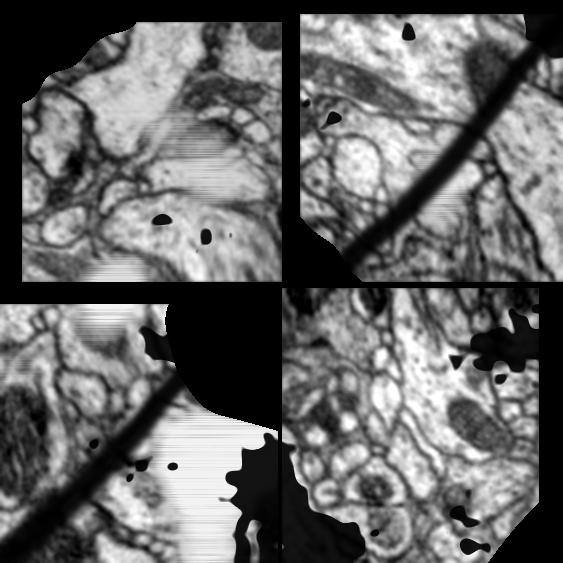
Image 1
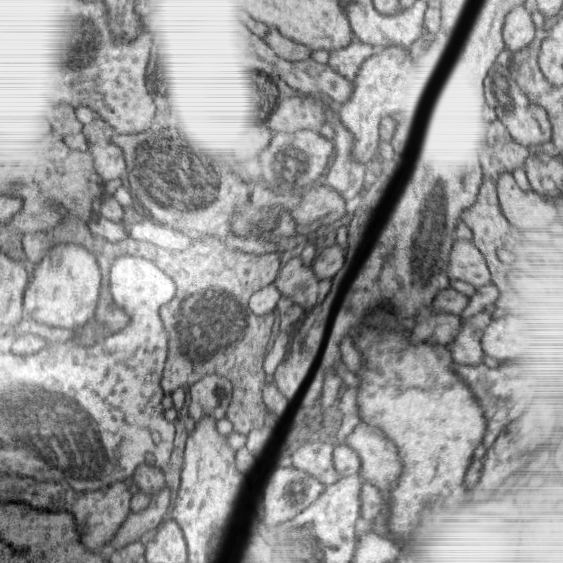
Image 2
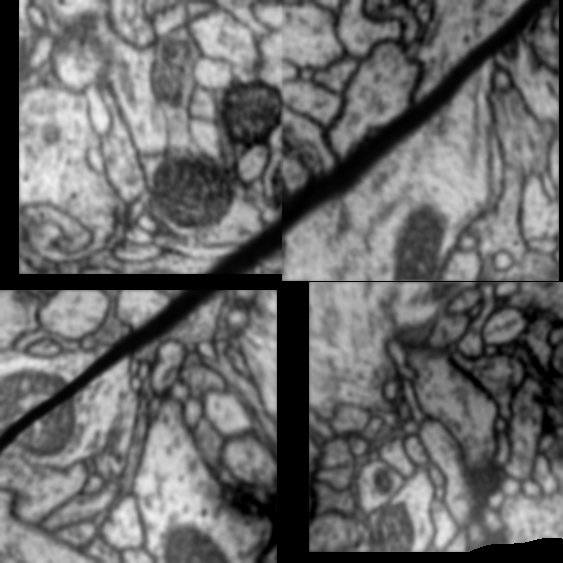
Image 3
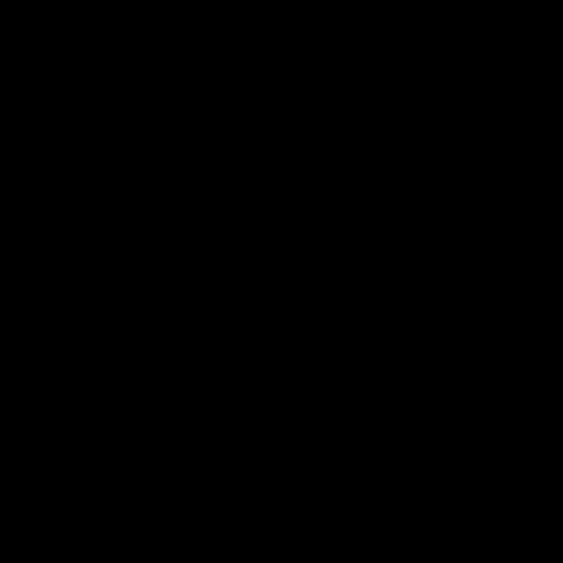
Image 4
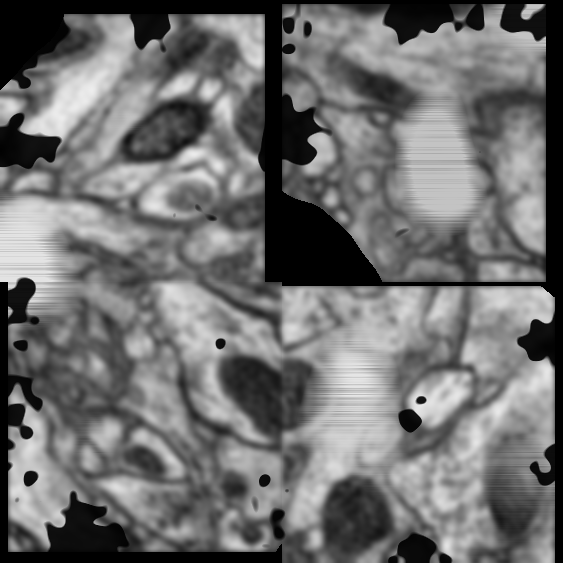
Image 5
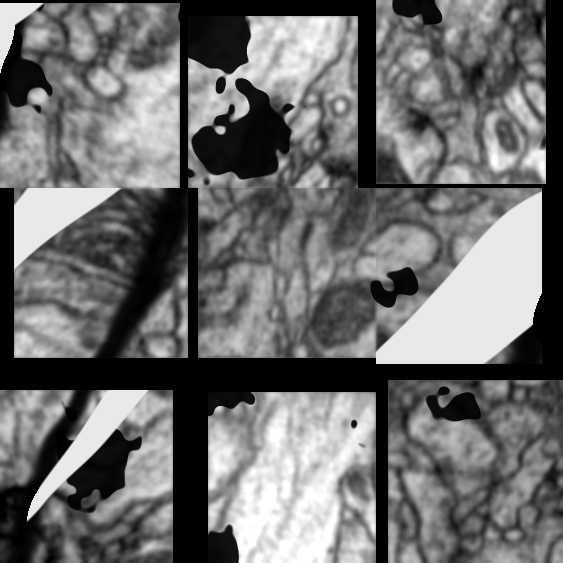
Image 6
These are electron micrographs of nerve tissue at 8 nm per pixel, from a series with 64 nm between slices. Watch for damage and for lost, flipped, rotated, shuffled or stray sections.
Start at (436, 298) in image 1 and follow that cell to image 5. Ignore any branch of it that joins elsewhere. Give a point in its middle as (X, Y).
(271, 306)

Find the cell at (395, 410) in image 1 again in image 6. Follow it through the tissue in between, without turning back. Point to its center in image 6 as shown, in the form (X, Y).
(416, 60)

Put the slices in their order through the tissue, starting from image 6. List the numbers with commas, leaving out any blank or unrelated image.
6, 3, 2, 5, 1

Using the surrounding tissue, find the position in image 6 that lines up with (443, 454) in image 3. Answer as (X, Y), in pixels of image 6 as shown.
(423, 493)

